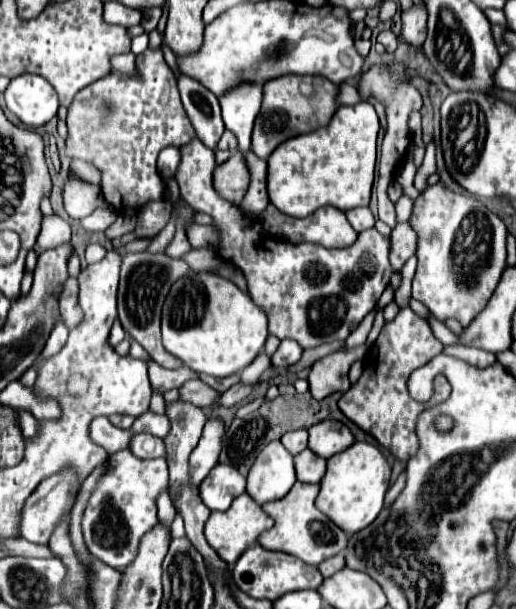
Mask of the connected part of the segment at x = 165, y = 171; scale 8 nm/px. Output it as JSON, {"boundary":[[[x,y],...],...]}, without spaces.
{"boundary":[[[164,148],[158,156],[158,172],[162,174],[162,178],[170,180],[174,178],[174,172],[178,170],[180,164],[180,148]]]}

